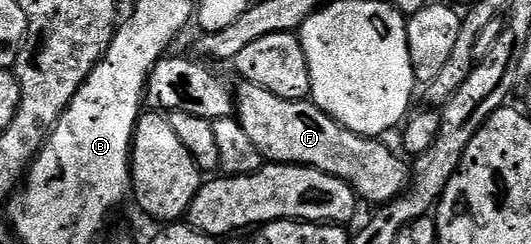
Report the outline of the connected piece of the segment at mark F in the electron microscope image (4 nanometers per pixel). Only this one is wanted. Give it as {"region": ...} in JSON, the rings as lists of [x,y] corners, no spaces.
{"region":[[[238,79],[232,89],[235,119],[244,132],[251,137],[251,143],[259,150],[262,161],[271,164],[301,164],[305,168],[314,168],[320,172],[331,174],[343,182],[347,182],[362,201],[372,206],[389,203],[401,195],[411,183],[411,168],[400,155],[396,156],[380,139],[371,136],[360,136],[347,130],[339,122],[335,122],[322,108],[309,100],[288,100],[279,98],[279,94],[271,94],[271,90],[263,90],[263,86],[255,86],[255,82]]]}

